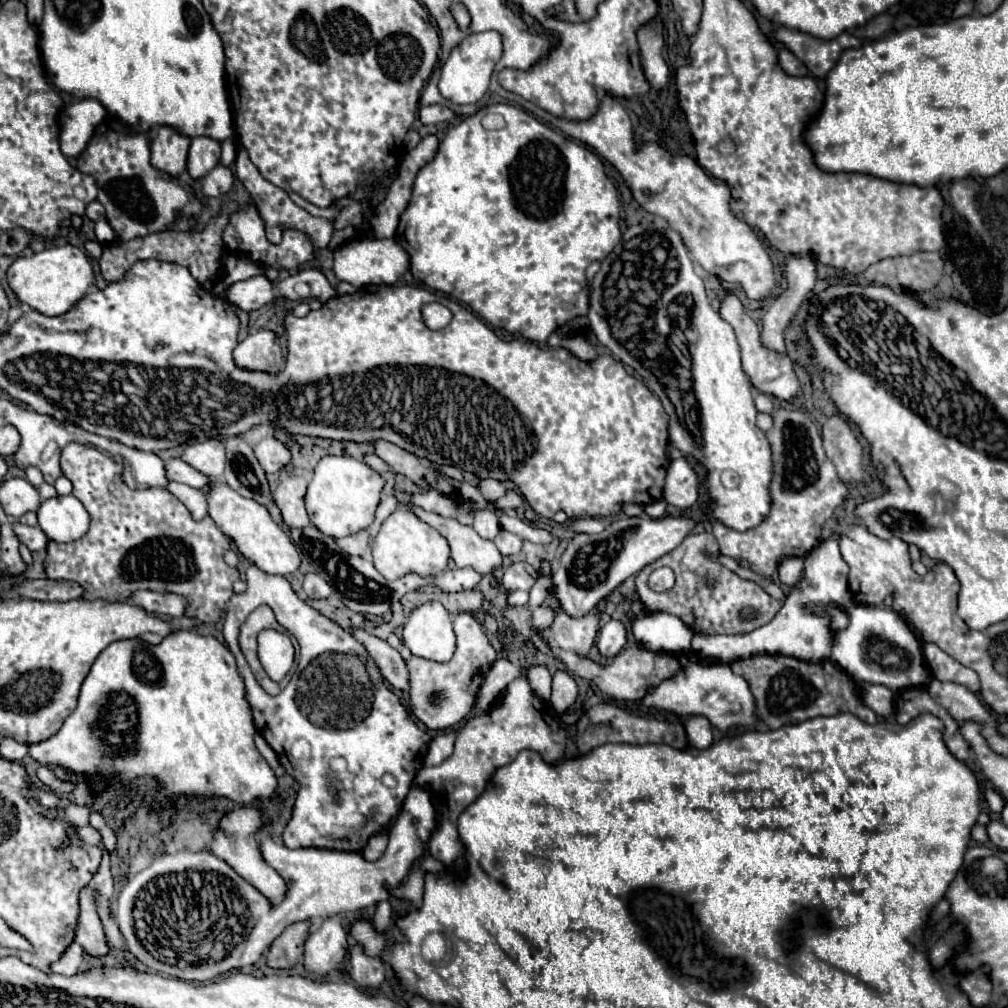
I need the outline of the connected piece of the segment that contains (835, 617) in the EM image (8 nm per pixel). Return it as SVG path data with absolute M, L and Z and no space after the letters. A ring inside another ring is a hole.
M830 605L830 607L826 609L826 613L830 615L830 621L832 621L832 629L834 629L834 631L844 629L844 627L848 625L848 617L846 617L846 613L844 613L840 607Z

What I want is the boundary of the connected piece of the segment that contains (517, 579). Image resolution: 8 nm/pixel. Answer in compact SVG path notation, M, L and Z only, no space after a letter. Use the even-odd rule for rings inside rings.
M512 563L504 571L504 577L502 577L500 585L504 587L506 593L518 591L518 589L530 591L530 587L536 583L536 579L538 579L538 571L534 571L528 563Z

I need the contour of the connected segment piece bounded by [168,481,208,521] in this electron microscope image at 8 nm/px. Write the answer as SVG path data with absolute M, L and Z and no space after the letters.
M174 481L168 485L168 491L186 505L186 509L192 513L194 521L202 521L204 517L208 517L208 503L206 503L206 497L202 491L182 485L182 483L174 483Z

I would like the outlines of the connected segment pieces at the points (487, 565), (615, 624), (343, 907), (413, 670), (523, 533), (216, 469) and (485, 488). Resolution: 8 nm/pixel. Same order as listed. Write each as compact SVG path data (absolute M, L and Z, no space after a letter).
M418 505L408 507L420 521L434 527L450 545L452 559L458 567L470 567L478 573L490 573L502 565L502 555L492 541L482 539L470 525L462 525L452 517L442 517L438 513L428 513Z
M610 619L606 625L600 627L596 645L598 645L600 653L610 659L624 649L626 641L628 641L628 627L618 619Z
M412 787L408 797L404 799L404 805L402 805L402 813L398 817L398 821L394 823L394 827L390 829L390 843L388 843L388 849L386 853L378 859L378 861L366 861L362 857L360 851L336 851L336 849L288 849L286 845L282 843L274 843L272 839L262 839L260 841L260 849L262 849L262 855L264 859L284 877L284 881L288 883L288 895L286 899L278 905L278 907L272 907L264 895L260 895L250 883L246 883L228 863L224 863L222 859L214 857L212 853L208 851L178 851L178 853L164 853L162 857L158 857L152 865L148 865L144 871L140 871L138 875L134 875L120 891L118 895L118 901L116 901L116 909L114 909L114 915L118 915L118 927L120 927L120 933L124 935L126 943L128 943L128 951L138 959L142 961L146 967L150 967L152 971L156 973L162 973L162 975L170 975L170 977L176 977L176 979L182 979L182 981L192 981L192 983L204 983L204 981L216 981L220 975L224 973L230 973L232 969L242 969L242 967L250 967L254 965L262 953L272 945L272 941L292 923L296 921L310 921L312 917L334 917L338 913L346 913L346 911L358 911L358 909L364 909L368 905L374 905L378 901L384 901L384 899L390 899L390 891L394 887L398 887L402 883L402 879L406 877L408 873L408 867L412 865L414 859L418 859L418 855L422 853L424 849L424 841L430 837L430 831L434 829L434 807L430 803L430 797L424 789L420 787Z
M460 613L454 619L454 633L456 633L456 653L448 663L432 663L422 661L420 657L410 655L408 671L412 677L410 685L410 711L432 731L442 731L448 727L458 725L474 707L476 691L482 685L490 665L496 661L498 653L490 645L484 629L472 617L472 613Z
M494 507L494 513L496 513L502 529L506 529L510 533L516 533L522 539L528 539L532 543L542 543L542 545L548 545L552 541L552 533L548 529L536 527L536 525L524 521L524 519L518 519L518 517L510 517L502 509L498 509L498 507Z
M208 439L204 443L188 445L182 453L182 459L214 481L222 477L224 465L226 465L224 445L218 439Z
M482 479L478 483L478 489L484 495L484 499L488 499L488 501L496 501L506 493L506 485L496 479Z

